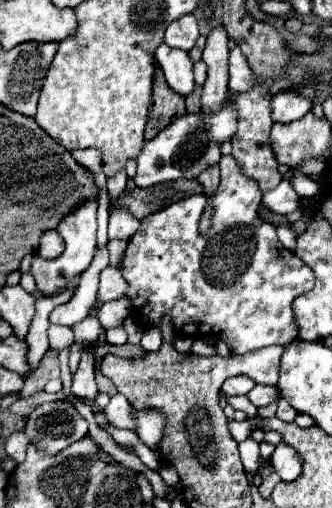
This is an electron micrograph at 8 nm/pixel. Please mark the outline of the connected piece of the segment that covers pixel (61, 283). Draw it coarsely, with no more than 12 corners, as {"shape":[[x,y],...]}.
{"shape":[[85,202],[57,231],[65,250],[31,266],[43,296],[59,294],[95,256],[97,202]]}

